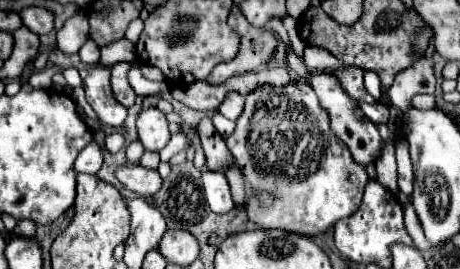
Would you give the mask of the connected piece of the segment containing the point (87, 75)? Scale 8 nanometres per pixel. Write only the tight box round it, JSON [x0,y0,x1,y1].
[80,64,126,128]

